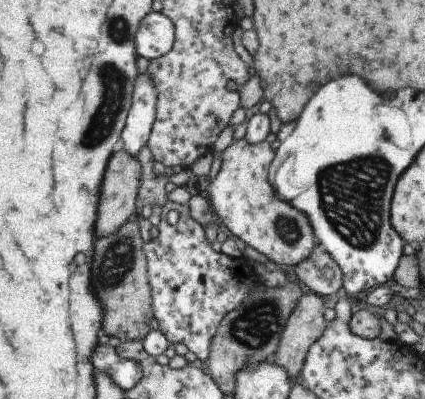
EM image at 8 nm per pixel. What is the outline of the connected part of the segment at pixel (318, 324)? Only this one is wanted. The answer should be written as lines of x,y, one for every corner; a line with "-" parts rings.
314,292
304,294
283,332
279,351
270,358
283,366
291,378
302,373
312,345
326,332
329,321
324,317
324,305
326,301
321,295

